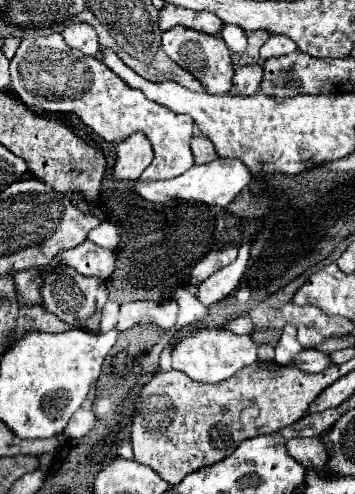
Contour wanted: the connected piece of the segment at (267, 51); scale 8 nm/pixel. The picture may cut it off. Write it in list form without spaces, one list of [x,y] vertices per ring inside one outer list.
[[[271,36],[263,46],[261,46],[261,58],[273,58],[273,56],[283,56],[283,54],[291,54],[297,50],[297,44],[291,42],[285,36]]]

